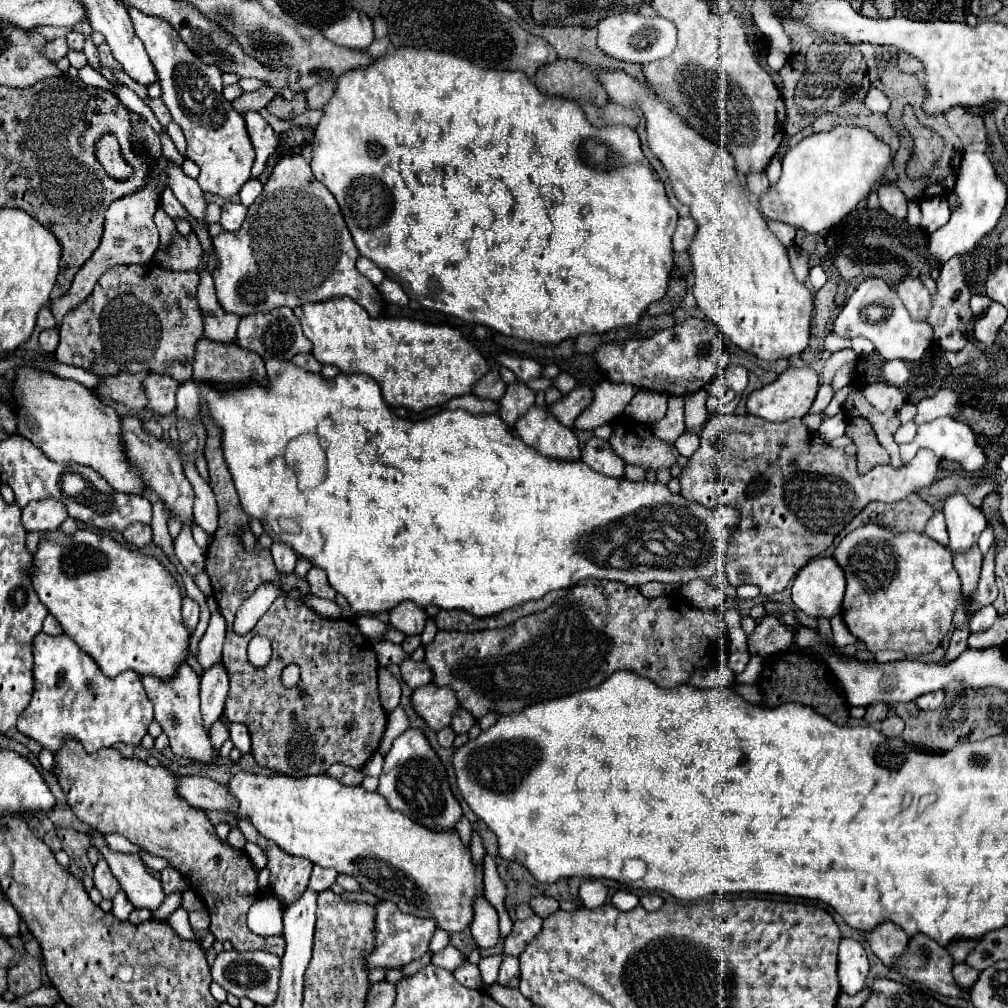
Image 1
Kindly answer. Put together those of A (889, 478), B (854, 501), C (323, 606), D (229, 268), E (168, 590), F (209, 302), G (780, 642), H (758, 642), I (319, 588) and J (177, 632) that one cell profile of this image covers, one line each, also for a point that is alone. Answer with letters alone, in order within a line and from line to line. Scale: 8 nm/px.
A B
C
D
E J
F
G H
I

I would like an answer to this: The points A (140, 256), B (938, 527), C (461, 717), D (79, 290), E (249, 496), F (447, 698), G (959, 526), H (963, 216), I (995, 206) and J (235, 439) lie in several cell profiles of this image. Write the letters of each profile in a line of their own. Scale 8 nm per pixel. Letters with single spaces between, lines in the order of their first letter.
A D
B
C
E J
F
G
H I

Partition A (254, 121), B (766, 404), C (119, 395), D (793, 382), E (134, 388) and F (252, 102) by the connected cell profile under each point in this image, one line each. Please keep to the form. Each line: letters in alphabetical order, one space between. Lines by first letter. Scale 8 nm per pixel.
A
B D
C E
F

